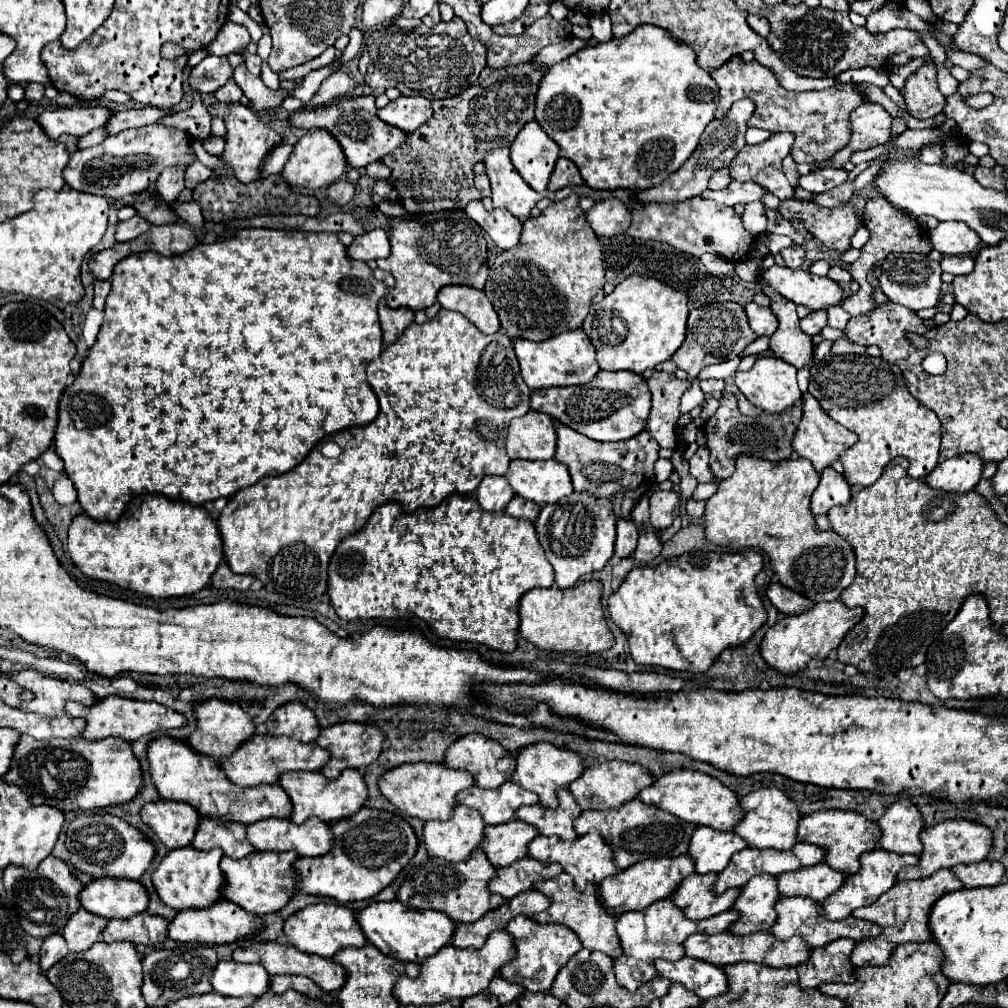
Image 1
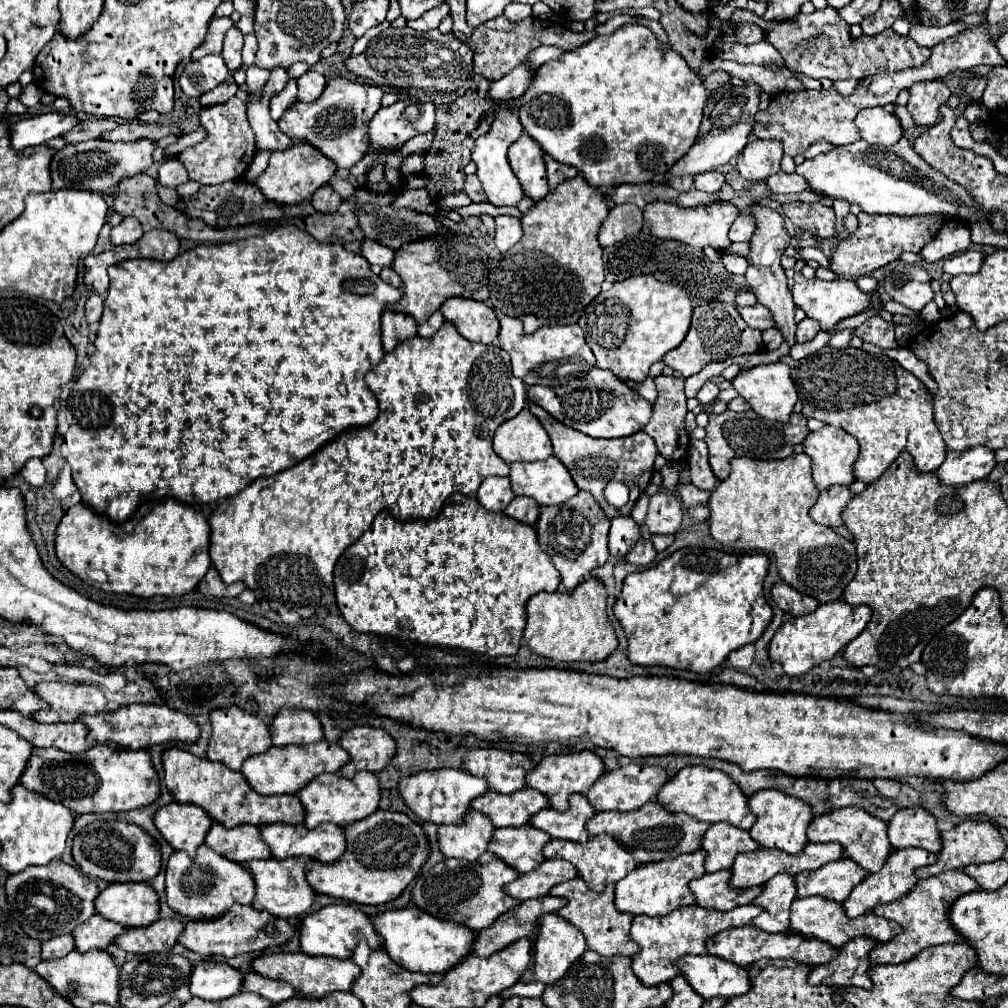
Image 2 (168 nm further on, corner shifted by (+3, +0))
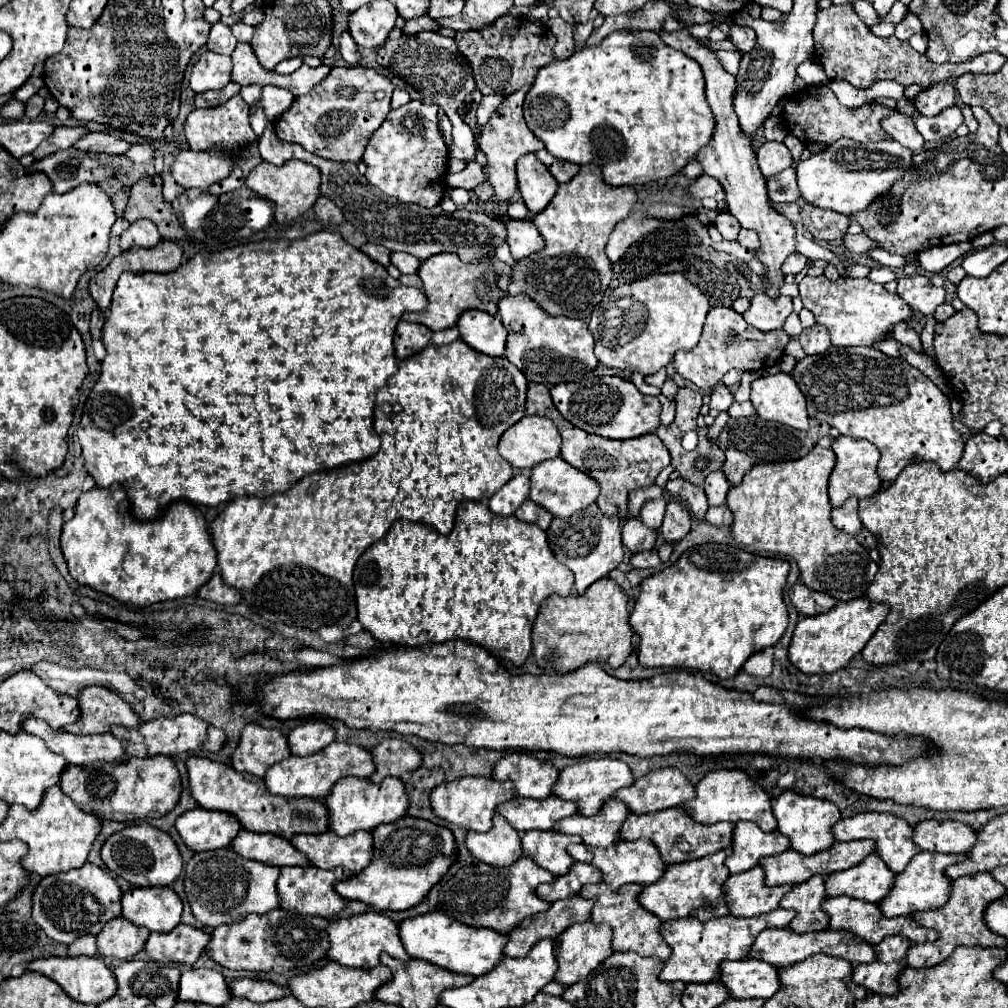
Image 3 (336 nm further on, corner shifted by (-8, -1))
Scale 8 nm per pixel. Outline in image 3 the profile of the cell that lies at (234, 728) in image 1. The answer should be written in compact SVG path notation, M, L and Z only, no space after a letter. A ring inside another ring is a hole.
M248 723L242 729L238 747L234 749L230 763L236 771L246 771L264 777L272 763L290 757L288 741L278 729L264 729L256 723Z

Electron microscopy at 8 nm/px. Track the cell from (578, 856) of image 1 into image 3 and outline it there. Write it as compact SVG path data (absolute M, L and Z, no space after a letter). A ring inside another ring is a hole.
M638 839L638 841L618 841L612 847L594 847L592 849L594 859L592 863L602 871L602 881L612 887L612 891L620 889L626 883L640 883L640 885L648 885L652 881L656 881L666 865L660 859L660 853L656 851L654 843L648 839Z

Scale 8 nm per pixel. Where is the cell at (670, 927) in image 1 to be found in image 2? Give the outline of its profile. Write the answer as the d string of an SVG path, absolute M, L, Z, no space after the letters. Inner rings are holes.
M685 906L677 908L665 916L635 916L631 924L631 940L641 946L641 952L633 956L633 972L641 980L643 986L657 986L663 982L671 982L673 976L679 976L681 970L675 962L687 954L707 954L707 938L719 934L729 928L739 928L751 924L753 918L761 914L761 906L737 906L737 910L729 910L725 914L717 910L707 910L701 906Z

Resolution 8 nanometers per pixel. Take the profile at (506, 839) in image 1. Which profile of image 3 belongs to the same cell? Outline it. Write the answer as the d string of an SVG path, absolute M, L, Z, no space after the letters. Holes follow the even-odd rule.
M528 831L522 833L522 855L548 869L554 877L568 871L574 859L566 853L570 843L582 843L580 837L564 835L560 831Z

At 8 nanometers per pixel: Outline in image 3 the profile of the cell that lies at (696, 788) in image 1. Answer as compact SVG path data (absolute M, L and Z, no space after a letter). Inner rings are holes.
M714 769L708 775L704 775L696 783L696 797L686 801L682 807L684 811L698 823L718 823L718 821L754 821L764 831L776 829L776 817L770 809L770 797L766 791L762 791L760 785L756 785L744 771L740 769Z

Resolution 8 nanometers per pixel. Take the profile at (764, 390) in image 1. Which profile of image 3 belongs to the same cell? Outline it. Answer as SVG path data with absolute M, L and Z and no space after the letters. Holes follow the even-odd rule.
M790 373L766 375L752 381L750 401L762 419L808 431L806 397Z

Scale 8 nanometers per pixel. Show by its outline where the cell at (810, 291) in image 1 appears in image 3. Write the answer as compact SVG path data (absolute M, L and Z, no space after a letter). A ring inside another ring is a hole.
M804 277L800 281L800 297L806 309L810 309L820 325L830 331L832 345L836 347L854 347L854 345L872 345L892 331L894 323L908 321L912 309L896 295L888 293L884 285L872 283L868 279L838 279L828 281L822 277Z

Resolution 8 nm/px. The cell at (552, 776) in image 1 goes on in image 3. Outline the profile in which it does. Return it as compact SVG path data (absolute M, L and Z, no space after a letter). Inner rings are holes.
M600 757L600 759L588 759L584 763L576 763L562 769L556 785L552 787L552 793L558 795L560 799L574 801L578 805L580 815L596 815L606 799L610 799L620 787L632 785L632 781L634 777L624 761L618 761L612 757Z

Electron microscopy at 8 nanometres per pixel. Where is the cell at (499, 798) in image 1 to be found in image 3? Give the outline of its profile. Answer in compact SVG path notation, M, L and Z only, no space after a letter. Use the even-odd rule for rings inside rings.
M550 795L546 799L514 797L496 807L496 813L506 817L506 821L520 833L530 829L550 831L560 819L574 815L576 811L576 803L564 801L556 795Z

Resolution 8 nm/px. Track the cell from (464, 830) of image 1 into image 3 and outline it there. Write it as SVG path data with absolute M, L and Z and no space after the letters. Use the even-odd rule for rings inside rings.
M494 815L494 825L486 833L470 831L466 835L466 849L478 861L484 861L494 867L508 867L520 855L520 833L510 827L502 815Z

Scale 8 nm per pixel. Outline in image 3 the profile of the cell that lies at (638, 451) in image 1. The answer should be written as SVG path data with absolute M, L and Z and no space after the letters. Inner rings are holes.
M528 383L528 399L526 399L526 415L542 415L554 421L562 435L562 459L580 469L582 473L590 475L598 485L600 485L600 495L596 499L600 511L608 517L618 517L620 523L628 519L628 495L636 489L650 487L656 483L658 473L670 465L670 455L668 449L664 447L662 439L656 433L648 433L642 437L626 439L626 441L612 441L604 437L590 435L572 423L568 423L558 409L554 407L550 399L548 387Z

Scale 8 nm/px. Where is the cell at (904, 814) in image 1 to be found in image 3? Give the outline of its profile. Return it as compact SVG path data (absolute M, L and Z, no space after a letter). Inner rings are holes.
M926 819L914 827L912 841L924 851L968 853L976 841L976 831L960 821Z

